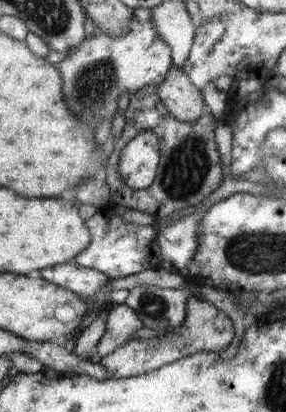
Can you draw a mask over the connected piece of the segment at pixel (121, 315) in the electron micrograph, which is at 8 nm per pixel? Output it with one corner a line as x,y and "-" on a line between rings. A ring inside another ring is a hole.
110,304
106,312
106,331
96,345
96,353
101,357
109,355
114,349
133,340
133,334
143,328
137,312
125,304

